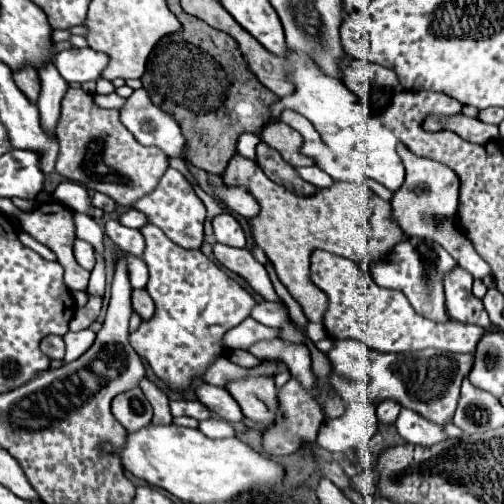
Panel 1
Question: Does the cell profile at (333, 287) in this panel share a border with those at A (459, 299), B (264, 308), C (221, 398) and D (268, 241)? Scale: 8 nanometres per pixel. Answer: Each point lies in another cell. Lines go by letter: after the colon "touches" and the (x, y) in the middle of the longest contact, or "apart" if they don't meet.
A: touches (468, 323)
B: apart
C: apart
D: touches (318, 287)

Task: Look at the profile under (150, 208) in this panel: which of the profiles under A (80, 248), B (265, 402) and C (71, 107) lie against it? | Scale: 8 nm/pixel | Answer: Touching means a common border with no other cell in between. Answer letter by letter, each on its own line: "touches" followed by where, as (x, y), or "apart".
A: apart
B: apart
C: touches (152, 189)

